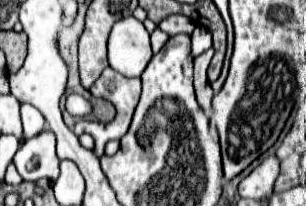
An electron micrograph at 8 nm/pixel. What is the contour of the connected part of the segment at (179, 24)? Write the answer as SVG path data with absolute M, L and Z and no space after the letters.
M169 16L169 18L165 18L163 22L160 22L158 27L161 30L165 30L170 36L181 33L191 35L195 28L195 23L189 18L185 18L185 16Z

